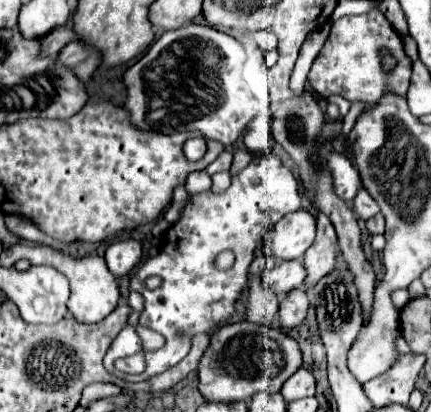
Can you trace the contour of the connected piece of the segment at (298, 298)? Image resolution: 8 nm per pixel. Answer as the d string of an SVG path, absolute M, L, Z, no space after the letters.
M299 286L285 294L285 298L279 304L279 320L283 328L293 328L303 322L309 308L309 294L305 286Z

